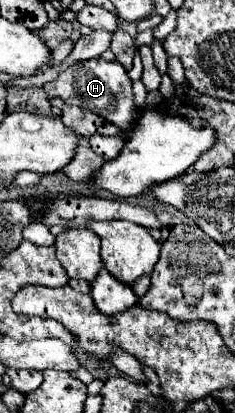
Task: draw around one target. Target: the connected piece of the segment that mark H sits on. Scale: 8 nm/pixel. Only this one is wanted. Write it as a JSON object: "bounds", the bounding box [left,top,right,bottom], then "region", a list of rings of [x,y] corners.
{"bounds":[43,58,139,132],"region":[[[91,58],[91,60],[85,60],[81,64],[69,66],[65,72],[59,74],[57,80],[47,82],[43,86],[43,90],[45,90],[49,100],[61,98],[65,104],[93,110],[95,114],[103,116],[107,122],[115,124],[119,130],[133,132],[137,126],[139,106],[133,100],[135,98],[133,96],[133,80],[129,78],[127,70],[117,60],[105,62],[101,58]]]}

